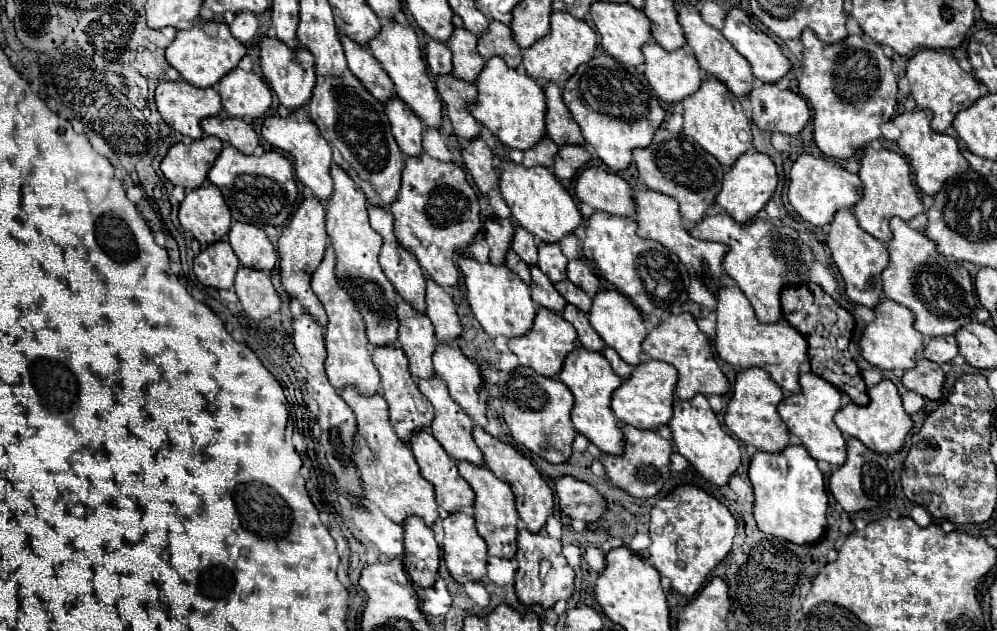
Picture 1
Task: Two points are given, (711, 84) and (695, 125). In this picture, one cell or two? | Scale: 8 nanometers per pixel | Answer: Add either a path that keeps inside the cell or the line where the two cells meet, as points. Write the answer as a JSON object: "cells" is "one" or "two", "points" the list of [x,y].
{"cells":"one","points":[[702,118]]}

